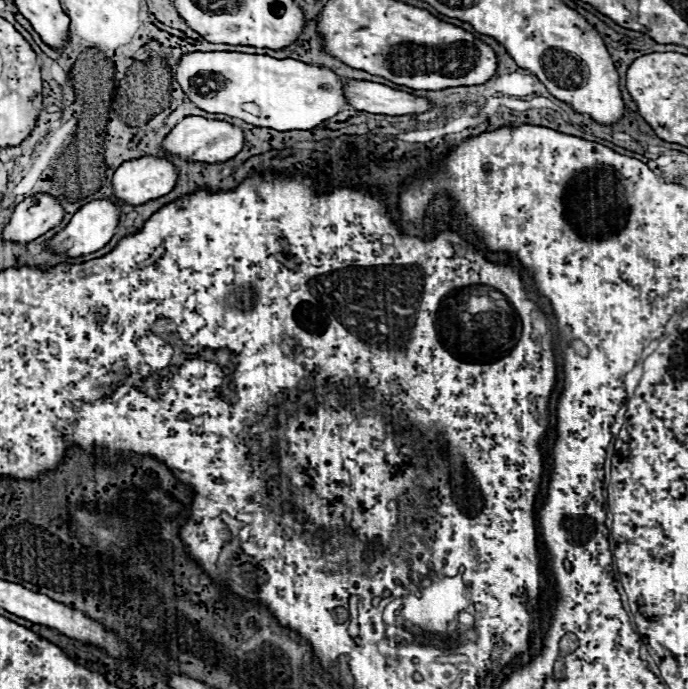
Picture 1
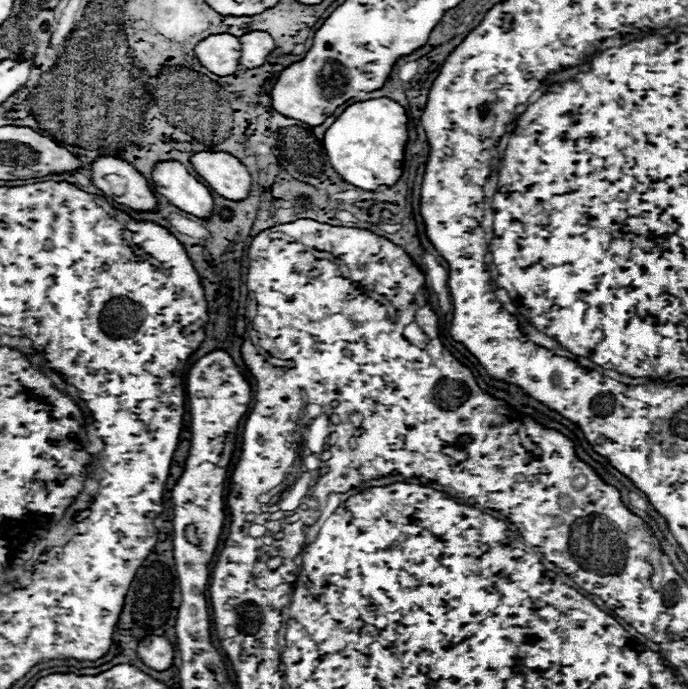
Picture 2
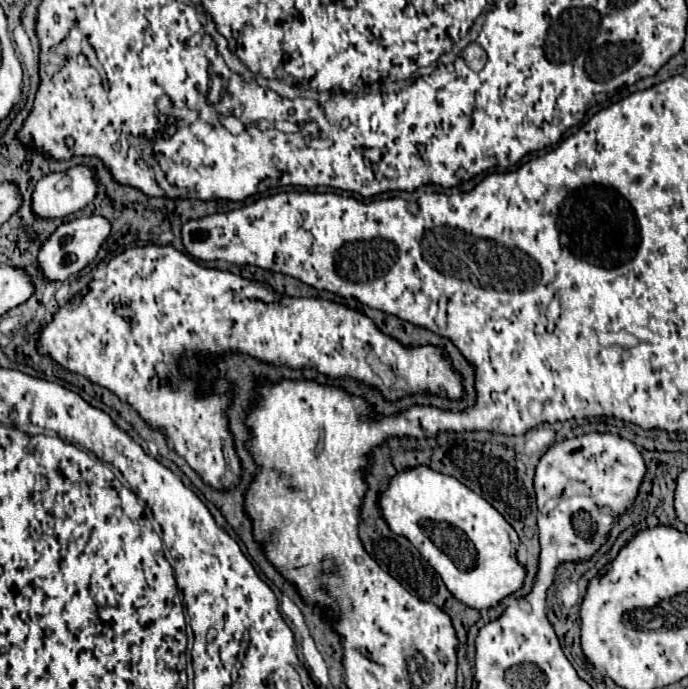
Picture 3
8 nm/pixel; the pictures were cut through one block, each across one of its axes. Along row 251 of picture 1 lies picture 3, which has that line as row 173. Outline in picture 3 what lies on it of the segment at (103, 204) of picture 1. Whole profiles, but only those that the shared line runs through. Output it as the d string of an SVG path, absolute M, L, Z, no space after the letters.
M78 164L66 172L54 172L38 180L38 184L34 186L34 194L32 194L32 210L42 218L62 218L62 216L82 210L98 194L100 194L100 182L96 178L96 170L92 166Z

